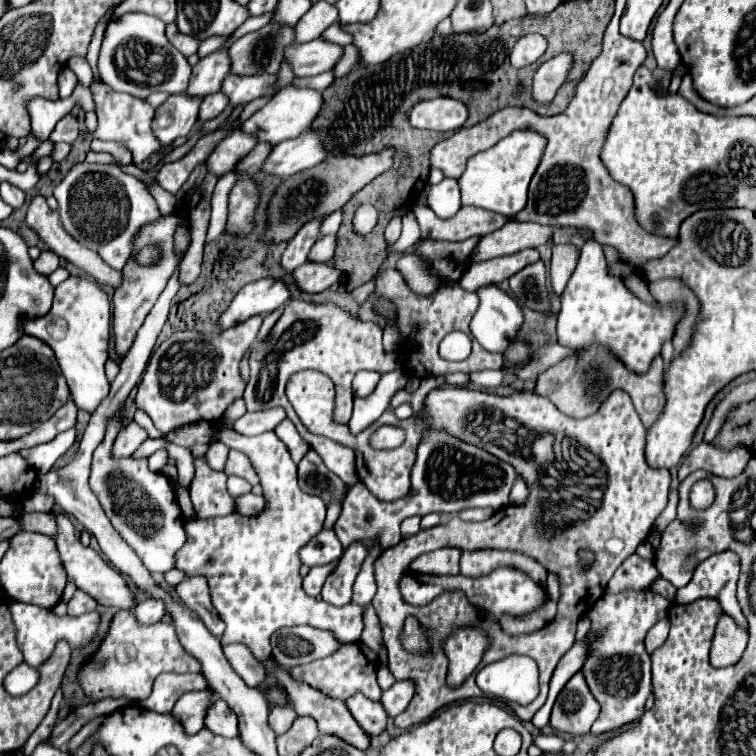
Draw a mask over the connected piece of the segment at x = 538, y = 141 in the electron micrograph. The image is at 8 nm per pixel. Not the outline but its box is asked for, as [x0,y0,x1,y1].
[458,129,548,215]

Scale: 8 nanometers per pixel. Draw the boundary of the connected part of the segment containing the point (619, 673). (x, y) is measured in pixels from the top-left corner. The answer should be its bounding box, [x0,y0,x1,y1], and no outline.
[582,591,670,735]

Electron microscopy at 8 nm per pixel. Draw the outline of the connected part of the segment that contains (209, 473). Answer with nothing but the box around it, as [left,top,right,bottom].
[188,457,236,519]

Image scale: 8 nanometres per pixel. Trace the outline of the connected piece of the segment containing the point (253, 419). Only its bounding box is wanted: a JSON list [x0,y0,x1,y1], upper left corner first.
[234,407,286,435]

